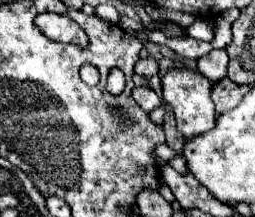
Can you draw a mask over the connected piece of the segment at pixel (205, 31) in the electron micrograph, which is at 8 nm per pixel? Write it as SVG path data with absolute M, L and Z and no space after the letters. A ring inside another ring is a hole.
M196 20L194 22L194 26L196 26L196 30L192 30L192 28L188 28L188 32L186 34L190 34L190 36L194 36L194 38L202 38L202 40L210 40L213 39L212 26L210 26L210 22L208 20Z

